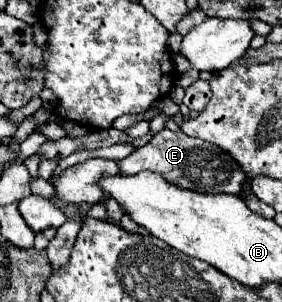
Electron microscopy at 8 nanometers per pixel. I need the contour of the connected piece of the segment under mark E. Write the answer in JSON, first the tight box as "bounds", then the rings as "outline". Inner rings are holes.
{"bounds":[119,129,245,195],"outline":[[[169,129],[159,131],[147,145],[135,149],[129,157],[121,159],[119,169],[121,169],[121,175],[135,175],[139,171],[155,171],[155,173],[161,173],[167,181],[191,191],[199,191],[199,193],[239,195],[245,183],[245,173],[241,165],[227,151],[219,149],[217,145],[209,141],[187,137],[183,131],[173,133]]]}

